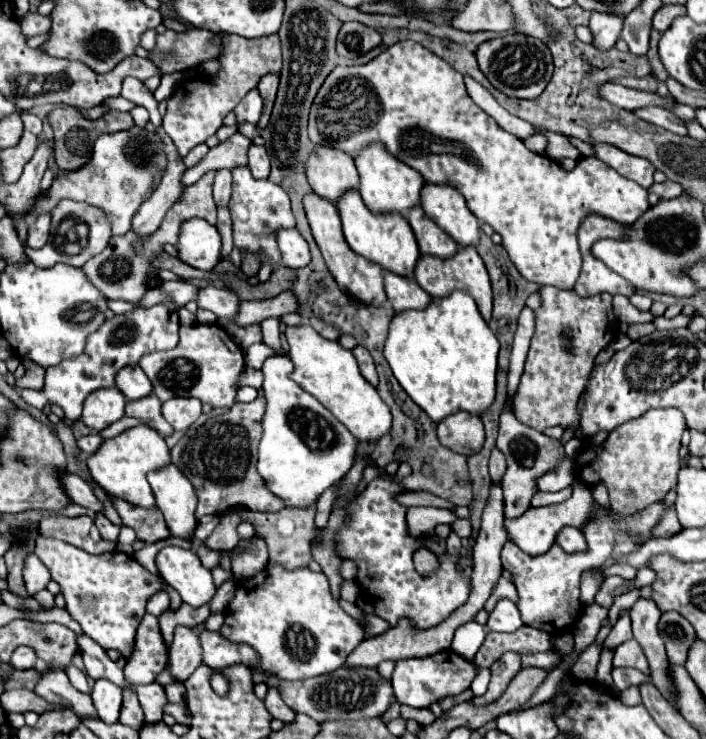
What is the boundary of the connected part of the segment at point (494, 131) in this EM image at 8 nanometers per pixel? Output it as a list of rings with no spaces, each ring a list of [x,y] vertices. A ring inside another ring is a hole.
[[[400,41],[366,65],[338,65],[314,97],[308,135],[314,145],[332,145],[348,155],[360,153],[360,147],[382,143],[396,159],[420,171],[426,183],[456,189],[464,195],[468,209],[502,235],[504,249],[520,275],[538,285],[574,289],[582,267],[576,233],[586,215],[596,213],[622,225],[630,225],[650,207],[646,191],[640,185],[620,177],[600,159],[580,157],[576,167],[566,171],[558,161],[526,149],[518,137],[504,131],[470,99],[462,75],[452,69],[448,61],[430,53],[430,49],[424,49],[416,41]]]

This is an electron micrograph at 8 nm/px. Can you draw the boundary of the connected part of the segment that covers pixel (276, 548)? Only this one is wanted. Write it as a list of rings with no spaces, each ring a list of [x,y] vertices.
[[[316,505],[310,507],[286,507],[280,513],[252,513],[248,511],[244,519],[252,521],[256,525],[256,533],[260,533],[266,539],[270,561],[282,565],[284,569],[298,569],[308,567],[312,561],[310,541],[314,539],[318,527],[314,523],[316,517]]]

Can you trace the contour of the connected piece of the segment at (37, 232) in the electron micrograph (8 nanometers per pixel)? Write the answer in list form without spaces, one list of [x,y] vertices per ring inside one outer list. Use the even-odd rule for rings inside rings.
[[[50,213],[40,215],[40,217],[30,225],[26,245],[28,245],[28,247],[34,247],[34,249],[40,249],[40,247],[48,241],[48,233],[50,233]]]

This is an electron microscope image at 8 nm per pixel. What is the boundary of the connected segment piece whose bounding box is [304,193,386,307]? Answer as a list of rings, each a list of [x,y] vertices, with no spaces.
[[[306,195],[304,197],[304,211],[308,217],[308,223],[312,227],[312,235],[322,251],[322,257],[330,269],[330,273],[334,275],[336,283],[340,285],[340,289],[344,293],[348,293],[350,297],[354,297],[360,303],[366,305],[374,305],[374,307],[382,307],[386,301],[386,291],[384,291],[384,271],[380,269],[380,265],[366,261],[364,257],[352,253],[348,249],[348,243],[344,241],[342,235],[342,223],[340,223],[340,215],[336,205],[332,205],[330,201],[318,197],[318,195]]]

